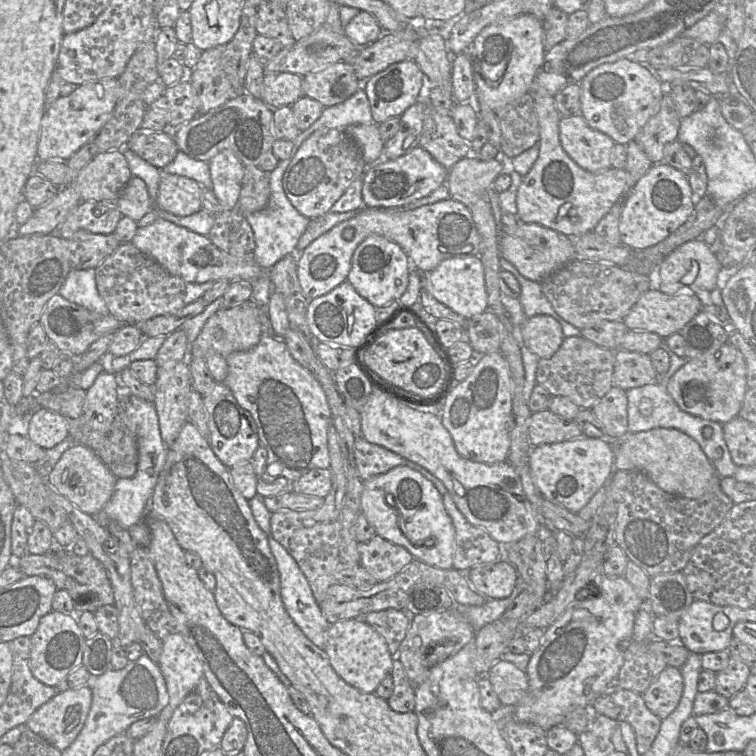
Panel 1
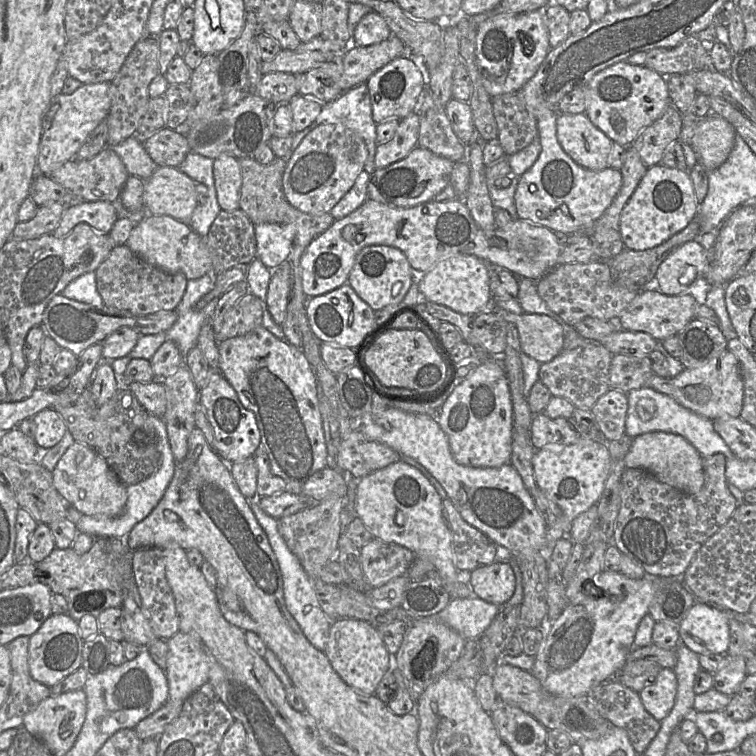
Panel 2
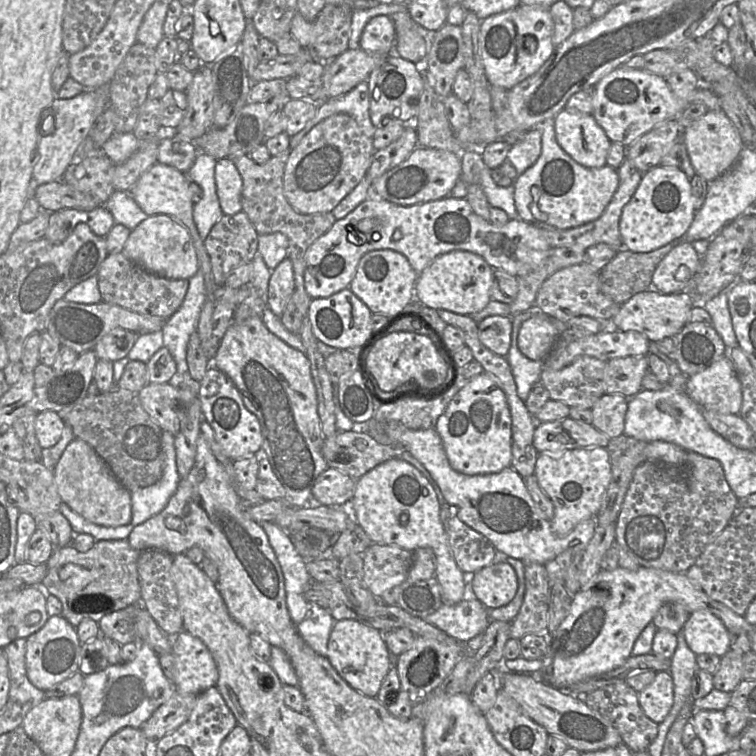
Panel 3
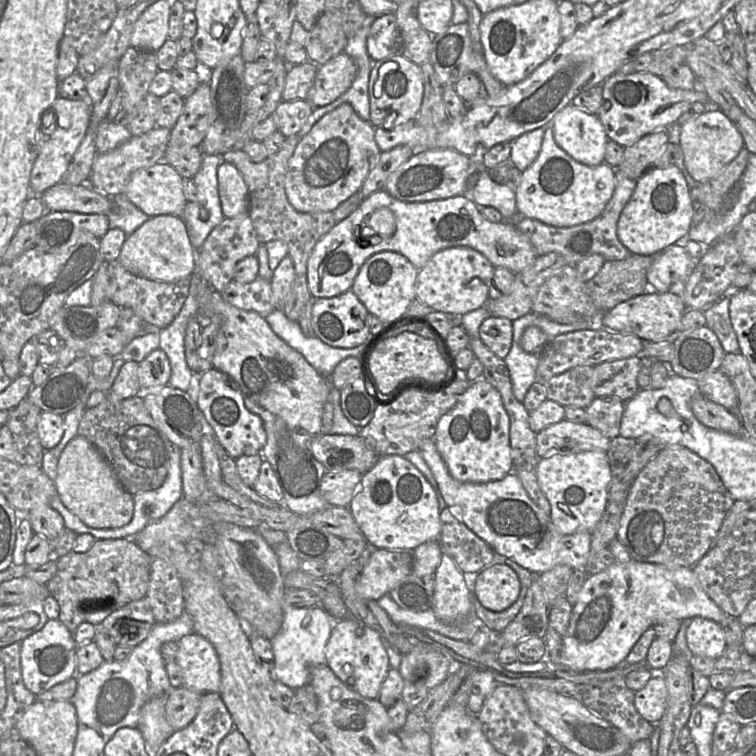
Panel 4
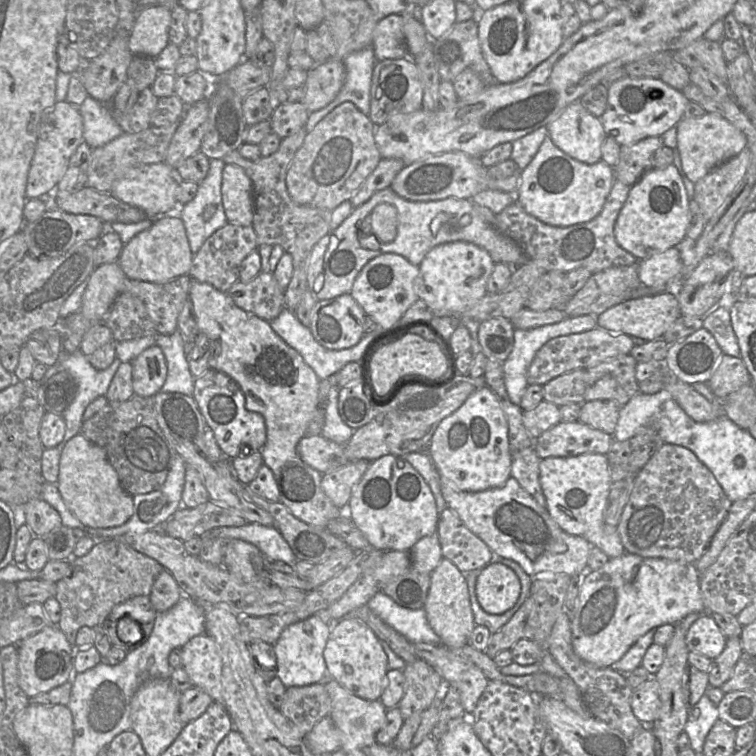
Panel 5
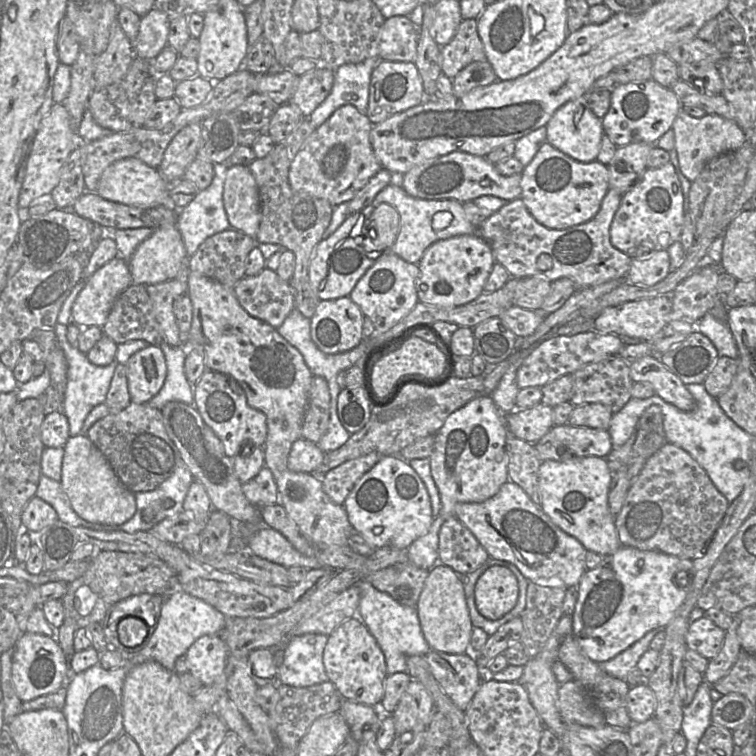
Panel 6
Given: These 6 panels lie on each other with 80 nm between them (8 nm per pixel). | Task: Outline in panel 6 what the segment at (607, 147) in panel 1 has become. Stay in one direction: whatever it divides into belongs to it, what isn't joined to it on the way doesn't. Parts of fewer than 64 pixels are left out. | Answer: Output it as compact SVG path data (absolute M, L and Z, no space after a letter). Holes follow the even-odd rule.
M585 95L561 106L546 124L546 141L572 159L589 163L597 160L604 133L602 120L589 108Z

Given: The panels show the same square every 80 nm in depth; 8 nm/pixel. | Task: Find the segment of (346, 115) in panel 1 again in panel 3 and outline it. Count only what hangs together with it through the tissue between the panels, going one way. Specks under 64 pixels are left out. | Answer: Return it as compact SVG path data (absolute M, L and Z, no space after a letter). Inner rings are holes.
M368 80L359 83L351 91L340 97L327 99L318 104L316 115L296 135L290 137L289 149L294 150L301 140L320 122L335 114L348 114L355 119L370 138L374 137L376 127L370 118L370 99Z

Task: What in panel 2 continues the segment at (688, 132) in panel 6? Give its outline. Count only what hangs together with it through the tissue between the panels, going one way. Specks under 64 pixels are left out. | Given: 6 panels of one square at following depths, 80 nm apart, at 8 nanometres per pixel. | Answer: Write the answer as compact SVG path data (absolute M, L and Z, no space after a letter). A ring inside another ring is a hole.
M709 114L697 125L692 149L697 161L708 171L720 167L728 158L735 143L734 126L719 115Z

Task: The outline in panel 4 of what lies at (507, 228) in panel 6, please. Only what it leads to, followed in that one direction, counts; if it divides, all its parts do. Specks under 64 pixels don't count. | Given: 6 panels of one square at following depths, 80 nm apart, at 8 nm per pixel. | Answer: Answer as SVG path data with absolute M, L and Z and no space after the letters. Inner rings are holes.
M616 170L616 186L612 198L597 218L584 224L572 227L555 227L520 214L516 214L509 221L529 237L538 256L555 252L563 256L569 265L576 265L593 254L600 254L606 261L623 260L630 256L631 252L619 240L617 225L620 214L630 200L636 184L637 181L628 178L622 171Z

